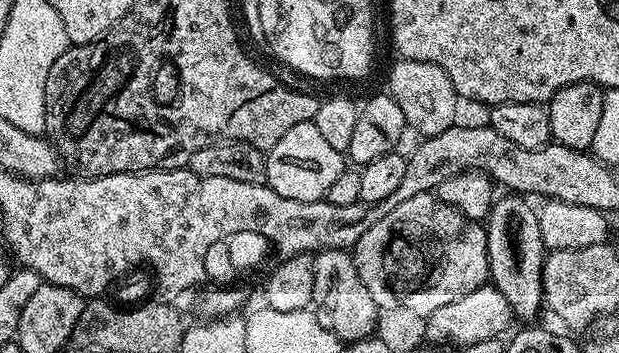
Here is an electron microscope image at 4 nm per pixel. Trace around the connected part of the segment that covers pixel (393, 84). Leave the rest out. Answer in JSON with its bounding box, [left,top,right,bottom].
[388,59,460,138]

